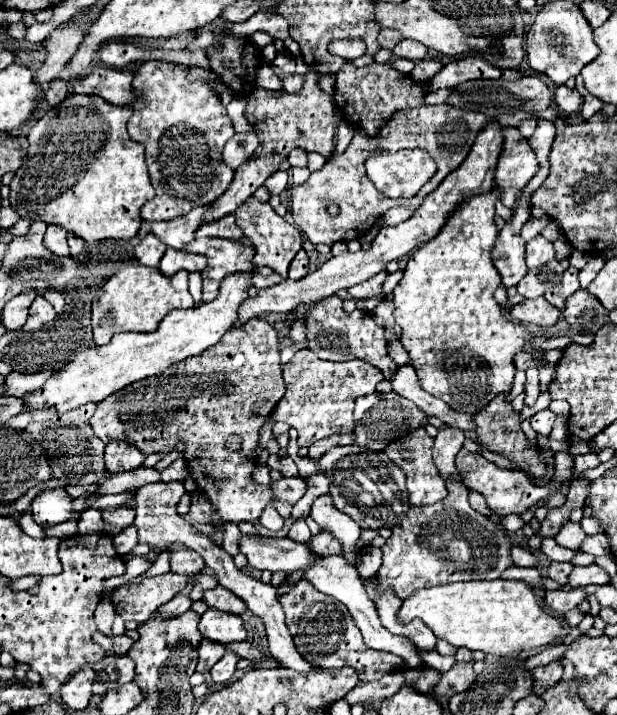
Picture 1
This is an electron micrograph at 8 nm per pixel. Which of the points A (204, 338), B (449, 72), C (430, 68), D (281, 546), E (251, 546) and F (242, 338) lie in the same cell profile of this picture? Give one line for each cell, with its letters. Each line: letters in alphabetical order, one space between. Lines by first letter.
A
B
C
D E
F

